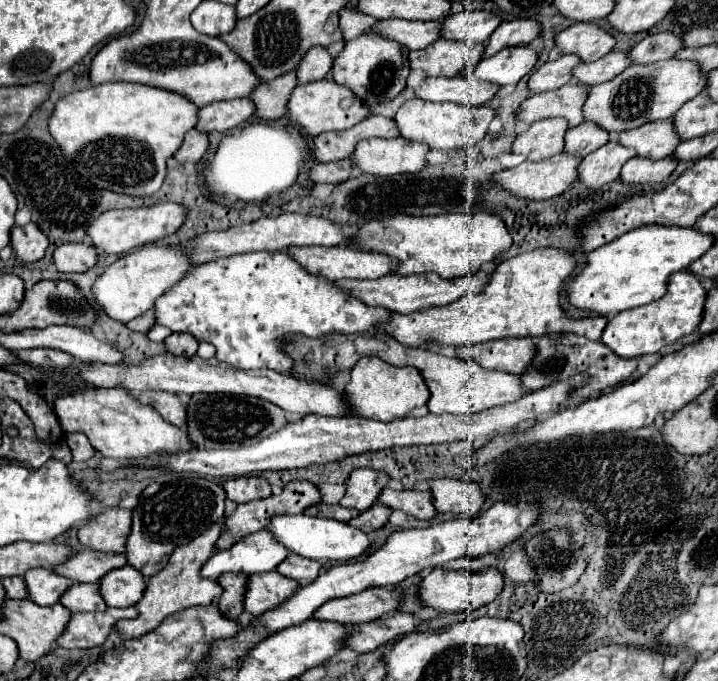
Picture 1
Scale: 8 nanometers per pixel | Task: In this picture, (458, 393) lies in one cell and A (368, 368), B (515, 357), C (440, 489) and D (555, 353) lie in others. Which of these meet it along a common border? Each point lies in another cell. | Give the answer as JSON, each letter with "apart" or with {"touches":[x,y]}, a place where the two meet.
{"A":{"touches":[424,382]},"B":{"touches":[484,367]},"C":"apart","D":{"touches":[521,383]}}

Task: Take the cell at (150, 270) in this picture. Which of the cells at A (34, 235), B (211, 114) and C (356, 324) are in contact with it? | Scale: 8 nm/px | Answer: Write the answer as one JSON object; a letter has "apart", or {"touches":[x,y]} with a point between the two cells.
{"A":"apart","B":"apart","C":{"touches":[172,286]}}

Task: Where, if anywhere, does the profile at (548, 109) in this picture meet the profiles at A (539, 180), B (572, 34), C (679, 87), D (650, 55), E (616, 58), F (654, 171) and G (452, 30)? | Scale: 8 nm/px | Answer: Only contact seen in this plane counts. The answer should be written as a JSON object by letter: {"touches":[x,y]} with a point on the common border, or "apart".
{"A":"apart","B":"apart","C":{"touches":[584,103]},"D":"apart","E":{"touches":[581,83]},"F":"apart","G":"apart"}

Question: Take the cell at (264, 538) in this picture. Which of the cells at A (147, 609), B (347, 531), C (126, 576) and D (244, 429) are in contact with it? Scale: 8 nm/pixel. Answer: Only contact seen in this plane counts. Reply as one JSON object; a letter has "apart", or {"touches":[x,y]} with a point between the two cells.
{"A":{"touches":[203,564]},"B":{"touches":[277,540]},"C":"apart","D":"apart"}

